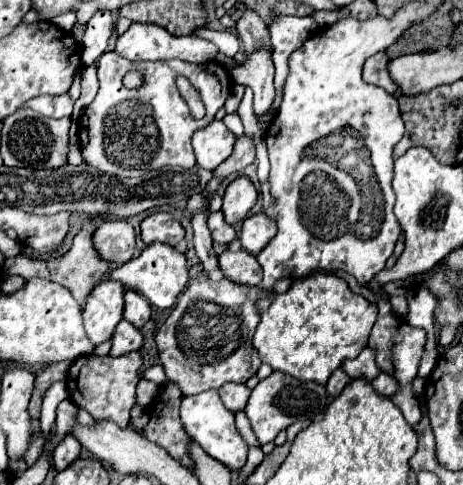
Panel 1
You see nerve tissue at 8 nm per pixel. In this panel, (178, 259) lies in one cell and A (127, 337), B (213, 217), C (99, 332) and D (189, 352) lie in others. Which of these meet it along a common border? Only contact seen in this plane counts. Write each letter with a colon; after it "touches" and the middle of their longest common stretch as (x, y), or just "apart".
A: apart
B: apart
C: touches (116, 280)
D: touches (182, 292)

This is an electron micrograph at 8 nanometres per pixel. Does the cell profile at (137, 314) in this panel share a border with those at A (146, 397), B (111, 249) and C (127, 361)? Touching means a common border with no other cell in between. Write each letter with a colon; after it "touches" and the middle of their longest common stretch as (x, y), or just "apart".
A: apart
B: apart
C: apart

